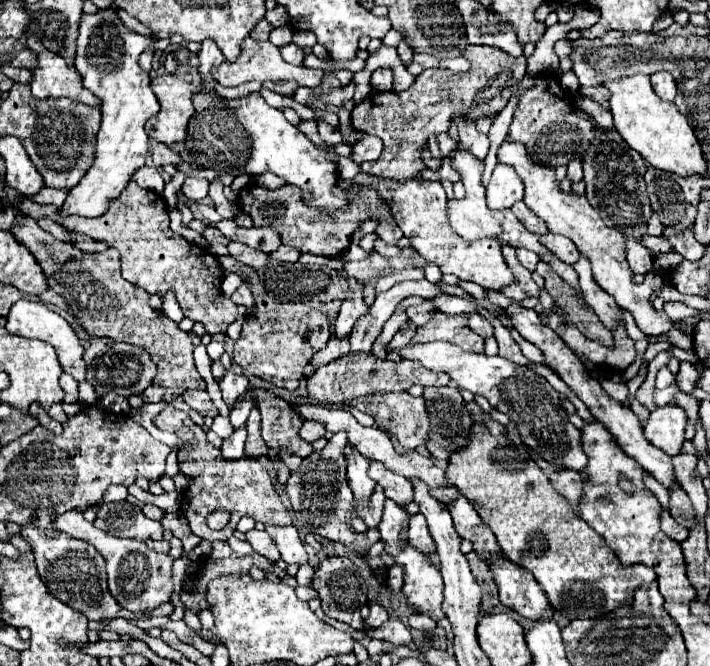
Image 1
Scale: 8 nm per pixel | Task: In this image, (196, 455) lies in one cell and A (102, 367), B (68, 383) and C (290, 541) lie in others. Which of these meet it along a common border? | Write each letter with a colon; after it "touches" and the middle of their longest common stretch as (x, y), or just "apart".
A: apart
B: apart
C: touches (279, 524)

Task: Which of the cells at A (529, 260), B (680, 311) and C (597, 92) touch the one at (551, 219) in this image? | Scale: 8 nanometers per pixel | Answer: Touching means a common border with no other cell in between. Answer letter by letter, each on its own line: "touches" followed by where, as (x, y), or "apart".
A: apart
B: touches (669, 316)
C: apart

